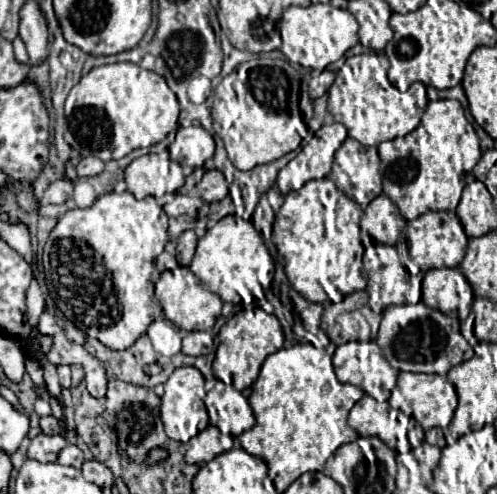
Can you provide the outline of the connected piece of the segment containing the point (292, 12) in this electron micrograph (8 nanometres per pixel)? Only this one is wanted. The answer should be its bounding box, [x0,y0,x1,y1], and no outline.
[281,4,359,72]

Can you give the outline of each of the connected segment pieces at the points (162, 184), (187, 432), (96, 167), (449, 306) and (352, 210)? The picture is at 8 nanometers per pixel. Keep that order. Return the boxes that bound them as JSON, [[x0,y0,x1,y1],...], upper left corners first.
[[125,139,185,198],[161,368,209,442],[77,156,105,176],[421,267,474,320],[273,178,367,303]]

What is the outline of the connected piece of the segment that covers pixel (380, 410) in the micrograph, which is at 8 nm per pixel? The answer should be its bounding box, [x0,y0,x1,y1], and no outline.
[349,396,397,448]

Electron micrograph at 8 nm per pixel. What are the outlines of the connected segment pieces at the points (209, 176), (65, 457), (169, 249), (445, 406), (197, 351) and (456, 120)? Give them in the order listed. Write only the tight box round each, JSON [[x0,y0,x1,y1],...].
[[195,170,229,202],[59,446,83,468],[156,241,179,273],[397,372,457,430],[183,332,215,356],[379,100,481,220]]

